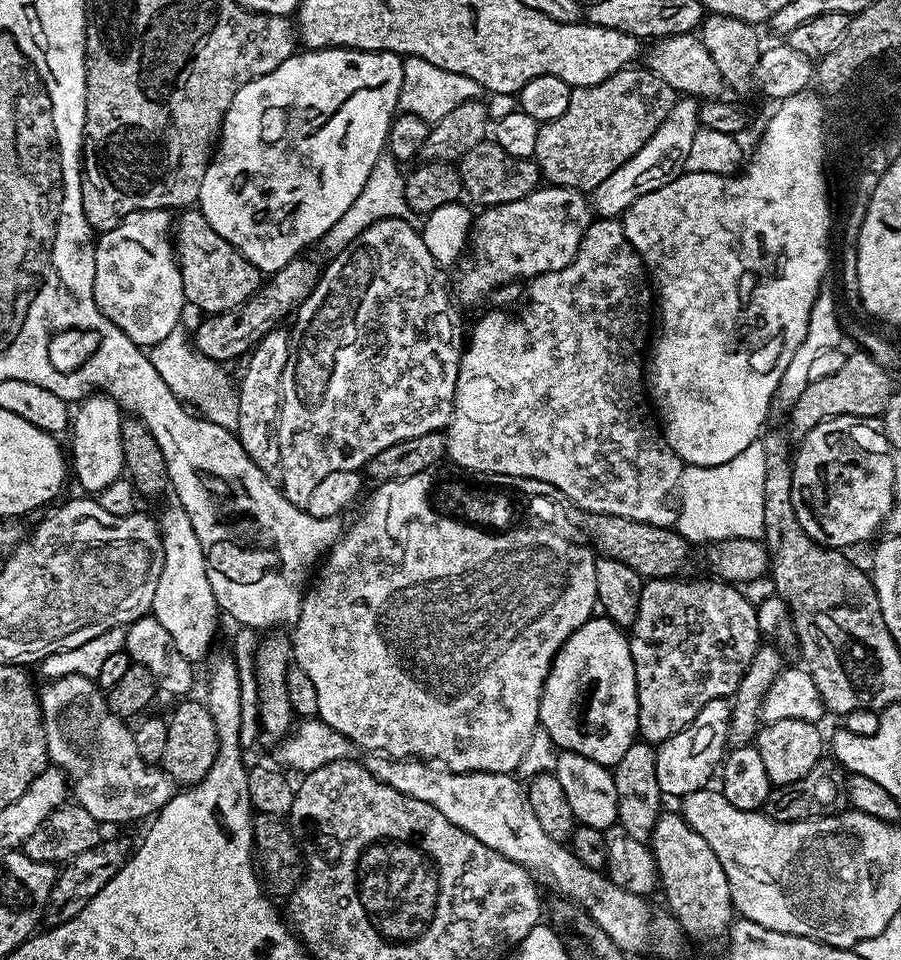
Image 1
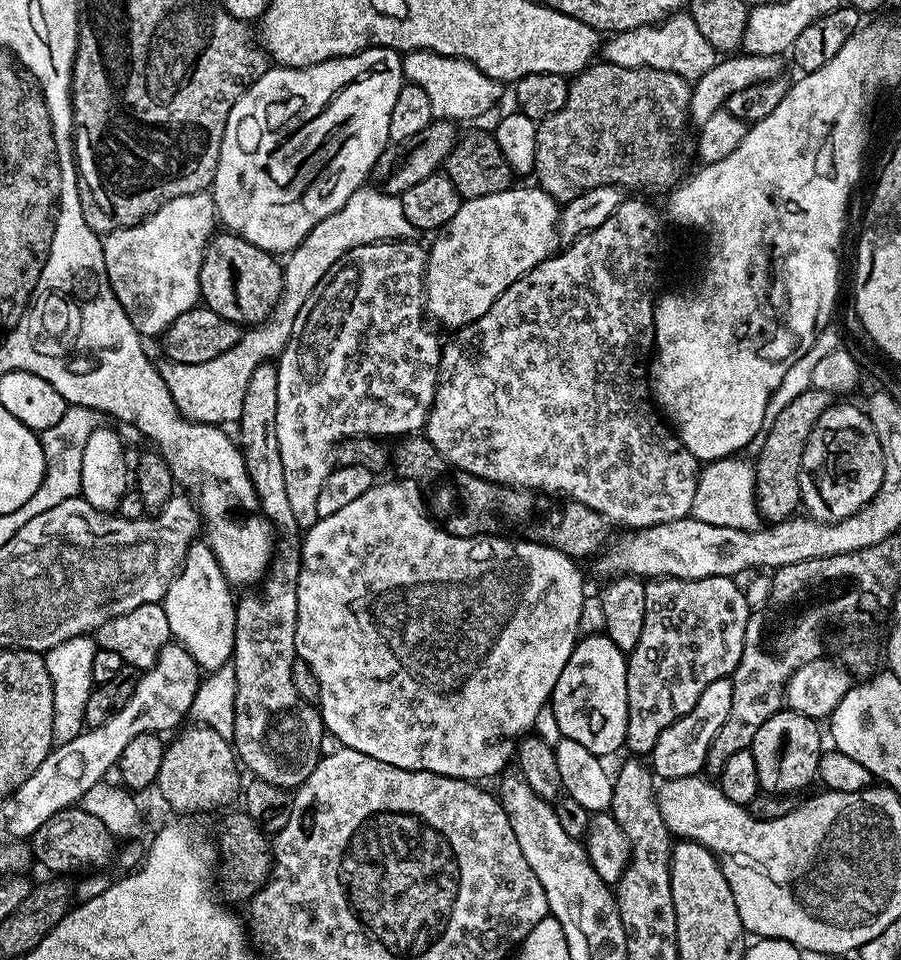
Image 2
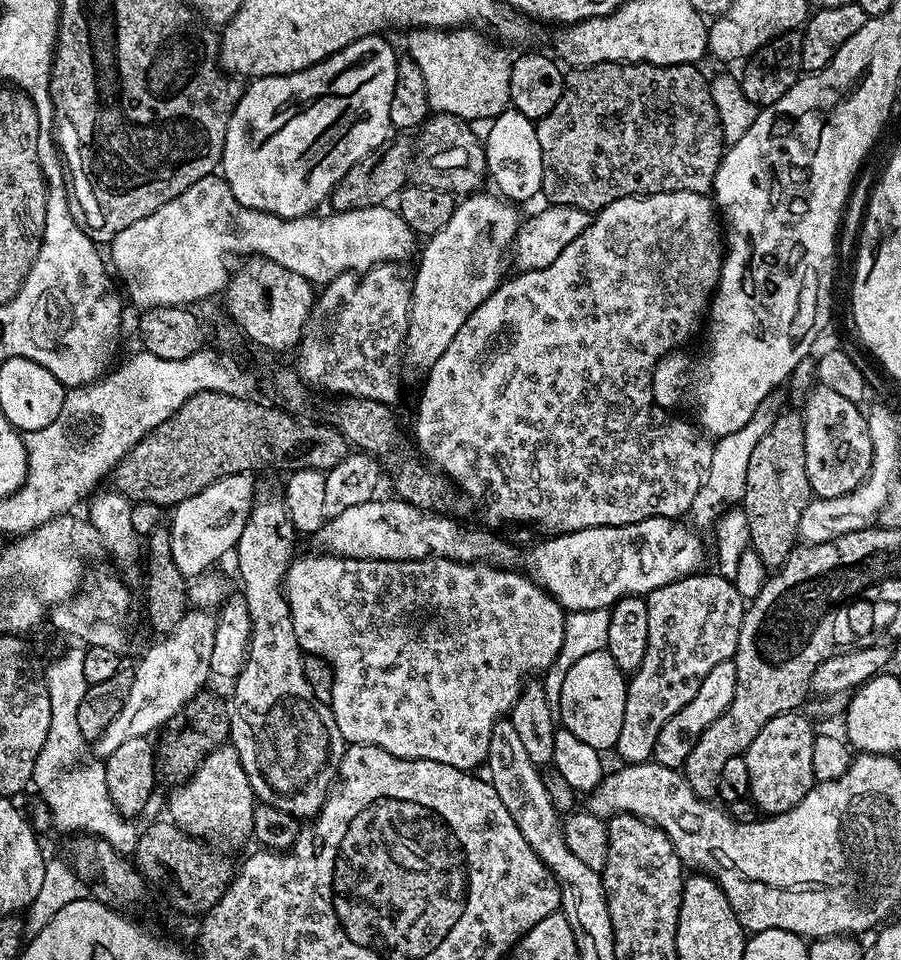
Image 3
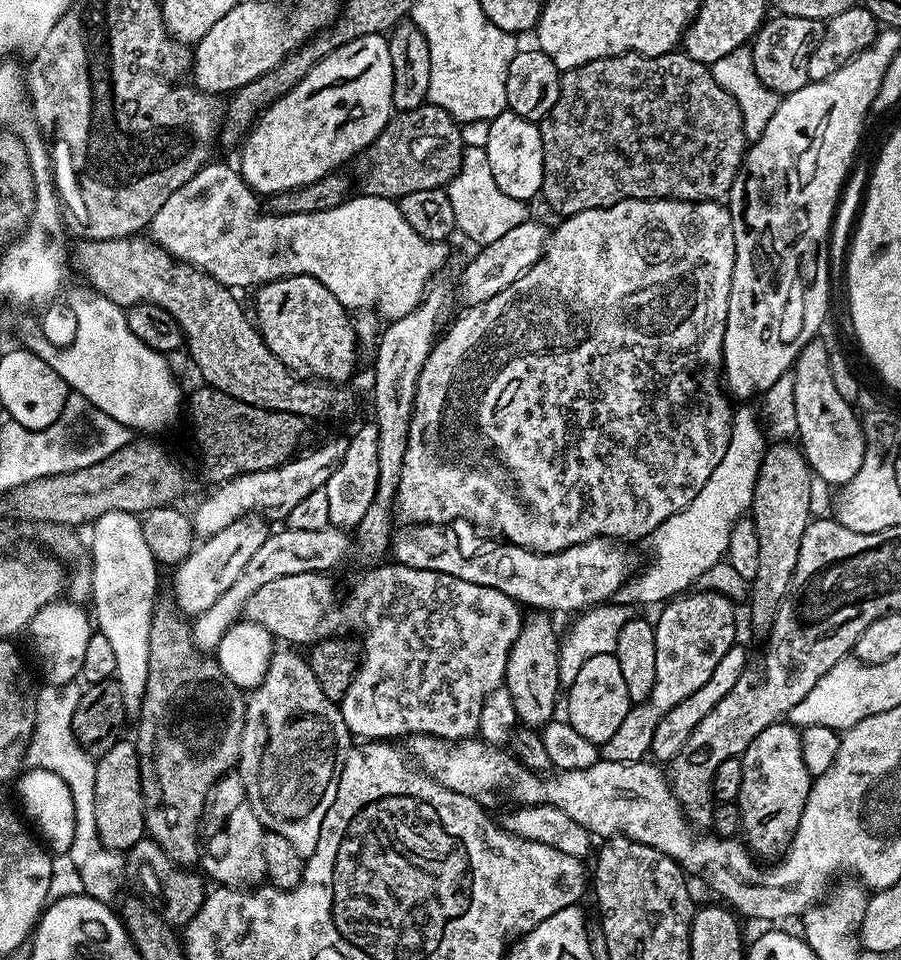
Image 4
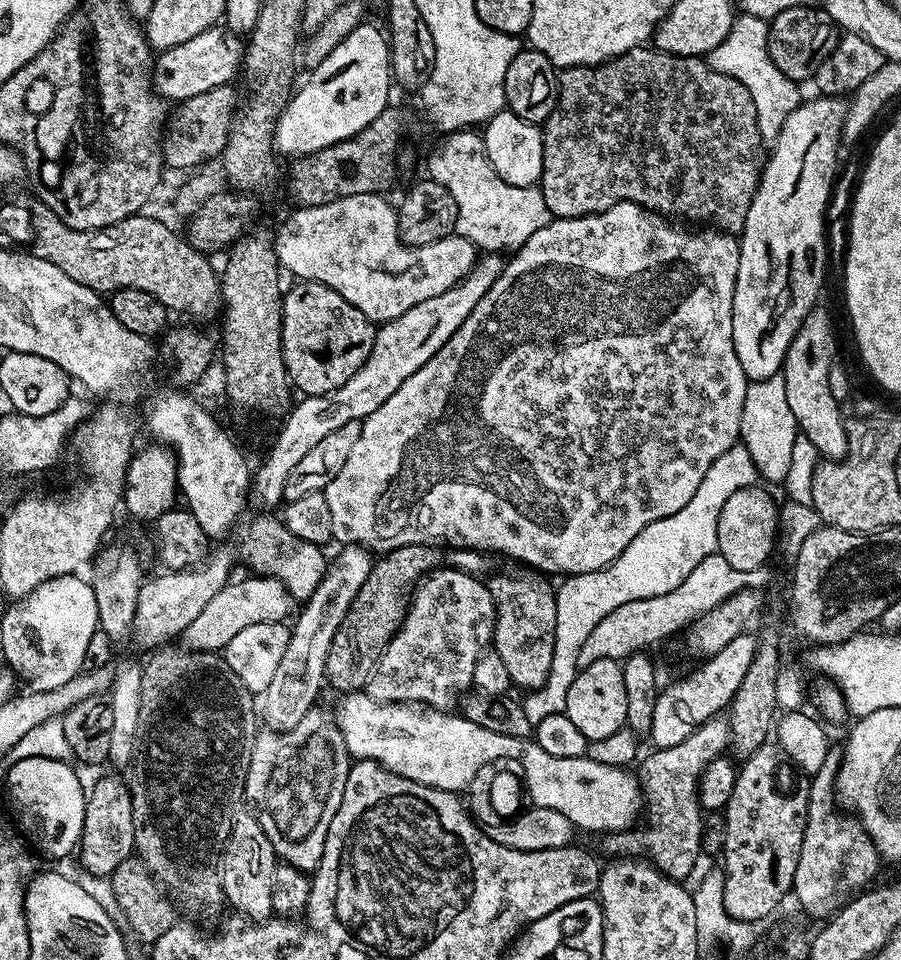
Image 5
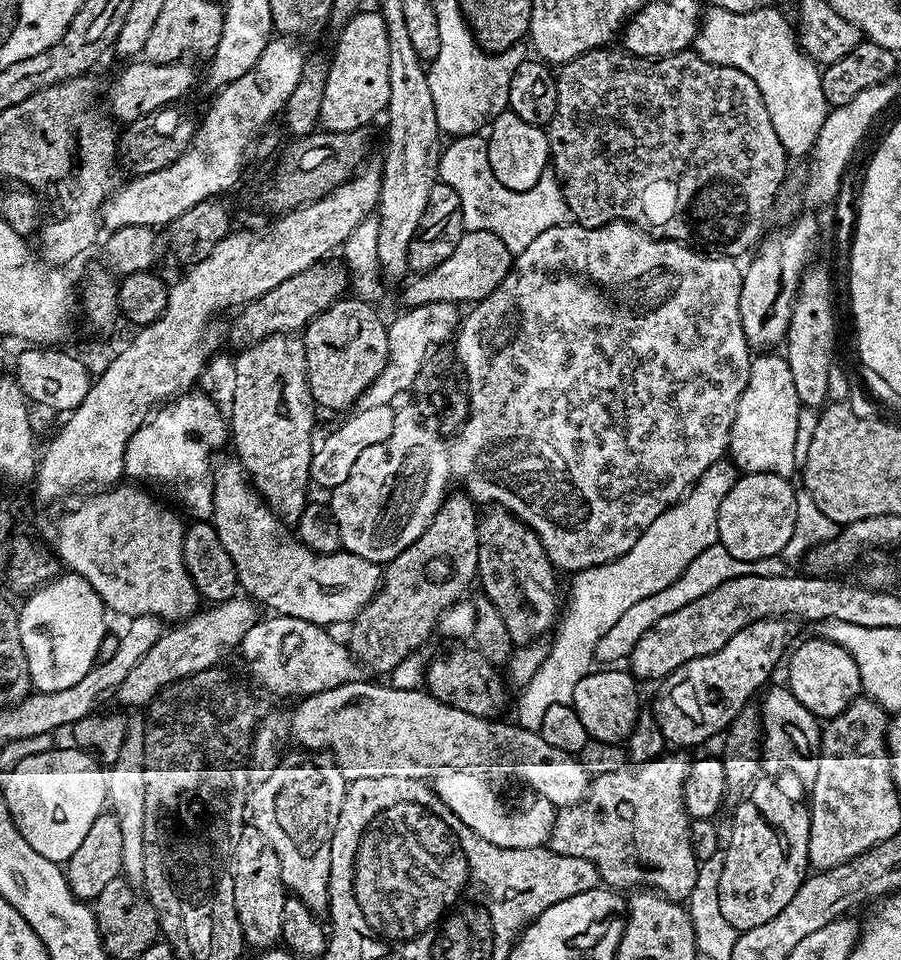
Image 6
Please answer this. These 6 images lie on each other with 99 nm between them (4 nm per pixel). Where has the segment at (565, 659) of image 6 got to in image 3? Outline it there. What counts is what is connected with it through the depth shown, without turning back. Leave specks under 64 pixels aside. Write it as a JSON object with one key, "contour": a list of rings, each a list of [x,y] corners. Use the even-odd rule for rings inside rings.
{"contour":[[[779,391],[771,392],[762,402],[758,402],[758,410],[754,410],[754,418],[742,426],[742,430],[734,430],[734,434],[719,437],[715,441],[712,449],[712,465],[704,478],[704,484],[694,494],[694,502],[690,509],[691,523],[697,529],[710,529],[717,523],[728,509],[735,508],[741,503],[743,492],[746,490],[746,470],[750,461],[750,454],[754,451],[754,446],[758,445],[762,436],[767,434],[770,426],[780,414],[785,411],[785,397],[780,397]]]}

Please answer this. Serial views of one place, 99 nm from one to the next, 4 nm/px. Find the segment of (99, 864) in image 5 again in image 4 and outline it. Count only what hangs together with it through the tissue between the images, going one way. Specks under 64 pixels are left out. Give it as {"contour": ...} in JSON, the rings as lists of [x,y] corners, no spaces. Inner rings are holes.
{"contour":[[[131,739],[117,740],[114,746],[110,746],[110,750],[106,750],[106,754],[96,760],[94,822],[98,826],[98,838],[114,852],[127,853],[139,840],[145,839],[140,755]]]}

